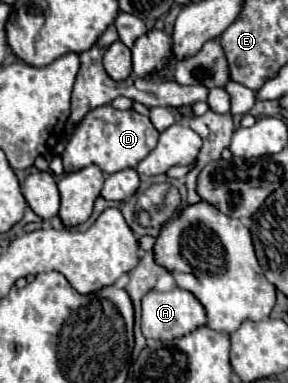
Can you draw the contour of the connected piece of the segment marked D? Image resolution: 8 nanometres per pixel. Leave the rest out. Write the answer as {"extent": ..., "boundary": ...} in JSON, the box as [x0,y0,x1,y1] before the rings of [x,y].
{"extent":[62,106,158,174],"boundary":[[[100,106],[86,114],[76,132],[72,134],[66,150],[62,154],[64,172],[76,172],[88,164],[96,164],[102,172],[112,174],[124,168],[134,168],[158,142],[158,130],[152,126],[148,116],[136,110],[116,110],[112,106]]]}

